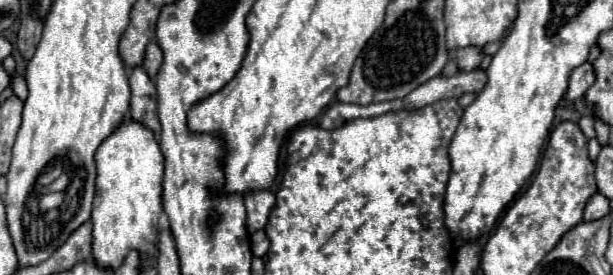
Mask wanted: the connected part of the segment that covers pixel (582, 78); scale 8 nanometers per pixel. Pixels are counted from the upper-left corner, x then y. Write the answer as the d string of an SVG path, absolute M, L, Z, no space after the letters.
M582 64L572 70L568 78L568 90L566 90L566 100L578 100L584 96L584 92L594 84L594 70L592 64Z

